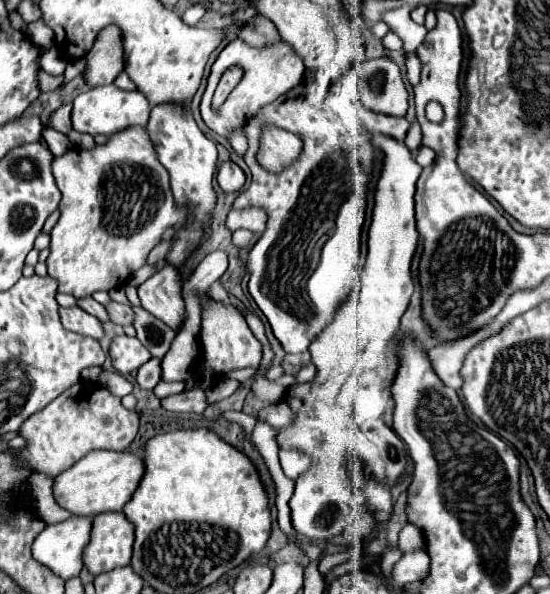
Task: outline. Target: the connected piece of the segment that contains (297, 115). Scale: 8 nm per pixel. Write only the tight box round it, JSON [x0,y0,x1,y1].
[233,96,373,354]

